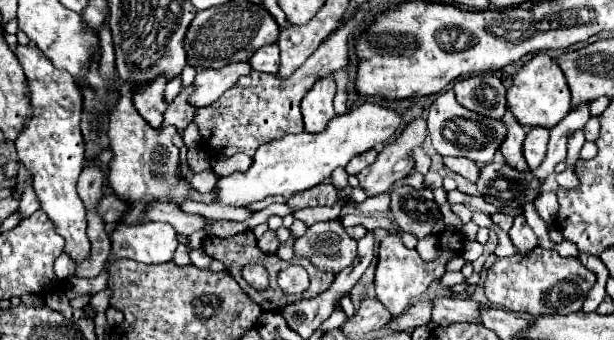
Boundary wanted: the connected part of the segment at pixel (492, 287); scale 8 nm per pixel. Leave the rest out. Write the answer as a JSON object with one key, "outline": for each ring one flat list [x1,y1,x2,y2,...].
{"outline":[[537,248,537,250,533,250,533,254,527,254,525,258,521,258,521,256,499,258,487,270,485,294,487,294,487,300,491,304,501,306,505,310,513,310,513,312,529,312,531,316,539,316,539,314,569,314,569,312,579,312,581,310,583,300,585,300,587,292,595,286,595,282,597,282,595,272,587,270,577,258,561,258,553,250]]}

